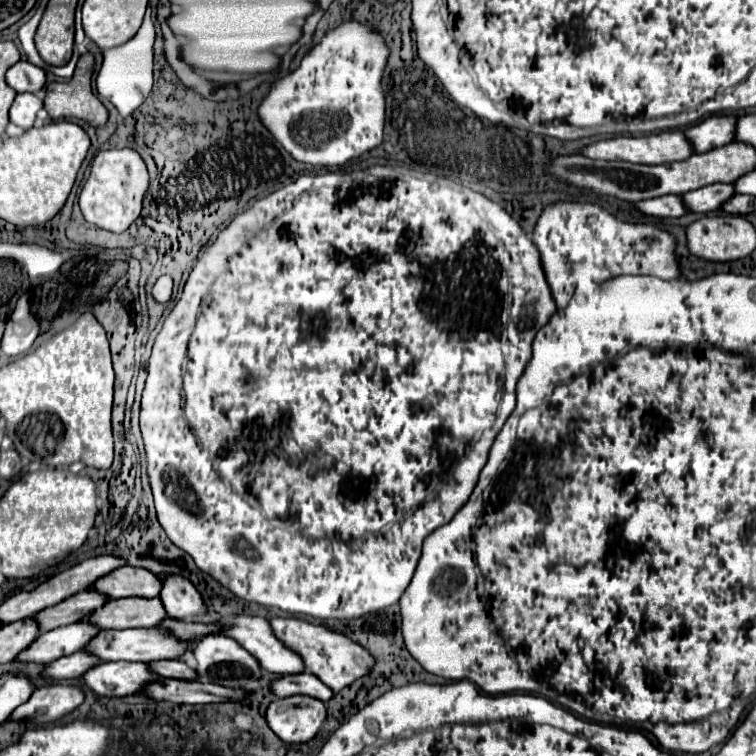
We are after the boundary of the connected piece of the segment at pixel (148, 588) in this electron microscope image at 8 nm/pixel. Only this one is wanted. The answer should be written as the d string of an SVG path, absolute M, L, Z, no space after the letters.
M124 565L124 569L118 569L106 577L98 577L90 589L98 589L100 593L106 593L110 599L118 597L158 597L160 593L160 579L158 575L140 569Z

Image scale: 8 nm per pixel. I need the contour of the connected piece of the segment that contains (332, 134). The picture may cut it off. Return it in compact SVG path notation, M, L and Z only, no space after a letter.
M356 21L342 23L324 35L324 39L302 59L294 73L272 85L268 97L258 109L258 115L296 161L326 168L340 167L382 143L384 91L380 87L380 77L386 57L388 47L378 33Z

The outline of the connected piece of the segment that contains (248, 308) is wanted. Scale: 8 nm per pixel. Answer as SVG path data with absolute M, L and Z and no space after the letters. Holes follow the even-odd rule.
M374 165L364 171L352 171L352 173L324 173L324 175L304 175L298 181L286 185L282 193L272 193L264 201L254 203L248 211L240 213L220 235L216 241L204 251L204 255L198 259L194 269L190 271L190 277L184 285L182 297L174 305L174 309L164 319L162 331L158 333L152 355L148 361L148 379L146 387L142 391L142 405L140 405L140 429L142 439L146 447L146 461L148 461L148 479L154 495L154 507L156 517L164 529L164 533L170 537L170 541L178 547L182 547L196 563L198 569L214 577L218 583L228 587L236 597L254 601L264 607L276 607L288 613L302 613L316 619L358 619L368 613L382 611L386 607L392 607L398 603L400 595L408 587L416 563L420 559L422 541L438 527L446 525L456 511L468 501L478 475L482 467L486 465L488 451L492 443L480 443L480 437L486 429L494 427L494 435L502 429L504 421L510 417L510 413L516 407L516 383L518 377L524 373L528 361L530 361L530 345L538 329L542 329L550 315L556 311L556 303L552 299L550 285L546 281L542 259L538 253L538 247L532 239L526 237L524 229L506 213L498 203L490 201L488 197L480 195L468 187L462 187L460 183L454 183L444 177L412 177L412 175L400 175L398 167L390 165ZM284 203L292 205L290 209L280 209Z

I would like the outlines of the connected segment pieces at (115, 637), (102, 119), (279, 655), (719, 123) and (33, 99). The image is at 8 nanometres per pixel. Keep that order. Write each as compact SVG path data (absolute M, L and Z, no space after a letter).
M160 627L152 629L122 629L122 631L100 631L86 645L86 653L98 655L100 661L158 661L158 659L180 659L190 649L188 643L174 639Z
M84 53L70 81L46 85L44 109L52 119L82 119L92 127L102 127L106 123L108 111L92 93L92 71L94 57L92 53Z
M230 615L220 625L220 633L238 641L266 671L276 675L292 675L304 671L302 659L274 637L264 617Z
M714 115L700 121L698 125L688 127L684 133L686 137L690 137L690 143L694 143L694 153L706 153L710 149L730 143L730 137L734 137L734 125L736 117Z
M18 93L10 109L10 121L22 129L30 129L40 109L42 101L34 93Z

